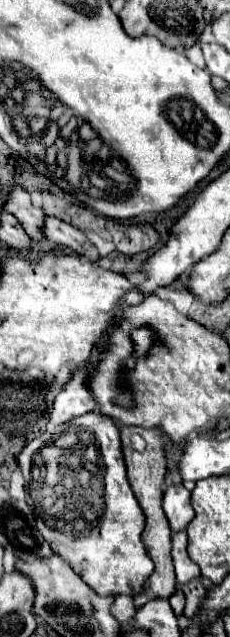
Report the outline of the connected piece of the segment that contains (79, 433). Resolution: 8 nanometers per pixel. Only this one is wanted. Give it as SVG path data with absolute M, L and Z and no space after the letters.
M100 347L94 349L90 363L82 365L56 395L48 423L60 427L52 427L28 443L18 463L26 479L28 505L34 511L36 527L52 551L64 557L98 595L136 597L154 565L142 541L144 513L126 479L118 427L110 419L100 421L90 413L96 401L90 397L86 381L98 353Z

